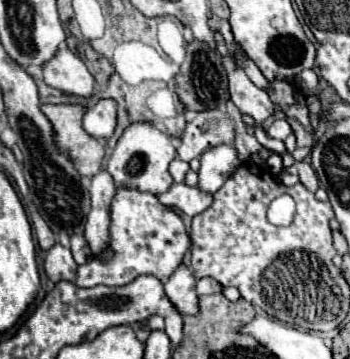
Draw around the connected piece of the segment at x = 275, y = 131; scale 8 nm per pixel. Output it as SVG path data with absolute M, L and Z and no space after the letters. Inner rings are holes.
M278 119L278 121L274 121L274 123L272 123L272 127L268 129L268 135L270 135L270 137L274 137L274 139L282 139L282 141L284 141L284 139L290 135L290 131L292 131L292 129L290 129L288 121Z

